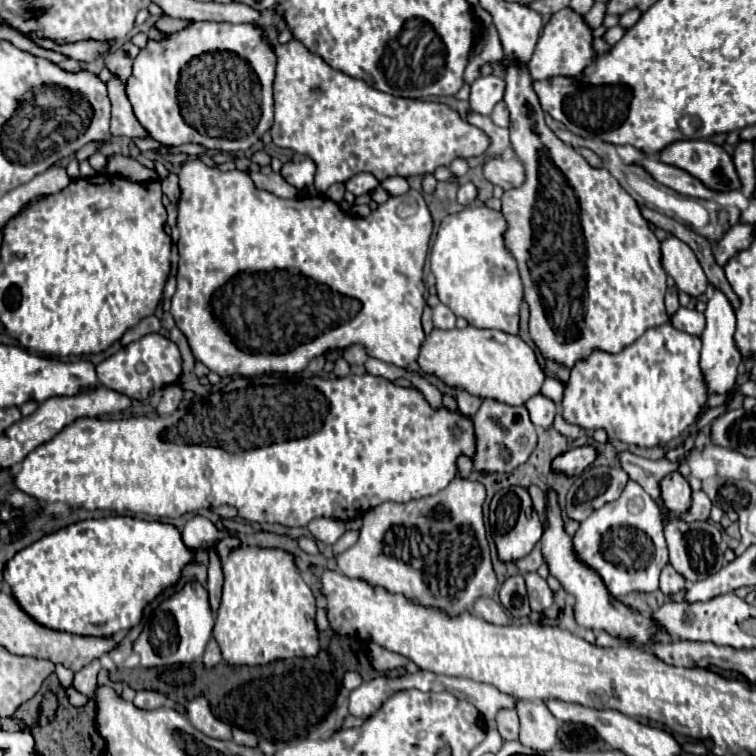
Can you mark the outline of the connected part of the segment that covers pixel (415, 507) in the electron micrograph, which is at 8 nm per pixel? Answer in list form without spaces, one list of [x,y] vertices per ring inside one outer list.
[[[457,477],[447,485],[447,489],[439,491],[433,497],[423,497],[409,503],[383,503],[379,507],[373,507],[363,515],[363,531],[357,543],[337,559],[337,567],[351,579],[363,579],[371,587],[383,587],[389,593],[401,593],[413,603],[439,609],[449,617],[457,617],[465,611],[473,613],[475,599],[493,597],[497,585],[491,567],[489,545],[485,539],[481,511],[483,501],[485,487],[481,483]]]

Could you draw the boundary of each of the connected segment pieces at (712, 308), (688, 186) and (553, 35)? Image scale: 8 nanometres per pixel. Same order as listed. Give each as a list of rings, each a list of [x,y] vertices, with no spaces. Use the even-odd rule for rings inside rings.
[[[715,291],[713,297],[707,301],[707,309],[705,309],[705,319],[707,319],[707,327],[701,335],[703,341],[703,349],[701,349],[701,371],[703,371],[703,379],[707,385],[709,393],[727,393],[733,385],[735,385],[735,377],[737,377],[737,365],[743,361],[739,351],[735,349],[733,343],[733,333],[735,333],[735,311],[729,305],[727,297],[721,291]]]
[[[647,157],[641,165],[665,187],[677,191],[679,195],[685,197],[695,197],[695,199],[713,199],[717,193],[711,191],[709,187],[703,187],[703,183],[699,183],[699,179],[695,179],[693,175],[689,175],[687,171],[675,167],[675,165],[667,165],[661,161],[655,161],[657,157]]]
[[[571,7],[557,11],[549,23],[545,25],[535,53],[529,61],[529,73],[533,79],[549,79],[549,77],[569,77],[575,79],[575,75],[583,75],[583,67],[589,67],[597,59],[597,51],[593,49],[593,33],[591,27],[583,21],[579,13],[575,13]]]

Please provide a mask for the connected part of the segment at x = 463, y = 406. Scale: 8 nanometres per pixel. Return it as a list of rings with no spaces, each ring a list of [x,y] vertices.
[[[463,389],[457,391],[457,405],[459,405],[459,411],[461,413],[475,415],[475,411],[479,409],[479,403],[481,403],[479,397],[475,397],[475,395],[471,395],[471,393],[463,391]]]

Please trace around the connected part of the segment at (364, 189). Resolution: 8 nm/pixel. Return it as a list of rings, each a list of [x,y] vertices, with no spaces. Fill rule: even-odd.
[[[359,173],[359,175],[353,175],[353,177],[345,183],[347,191],[355,193],[357,197],[363,195],[363,193],[371,193],[377,185],[379,185],[379,181],[377,181],[371,173]]]

